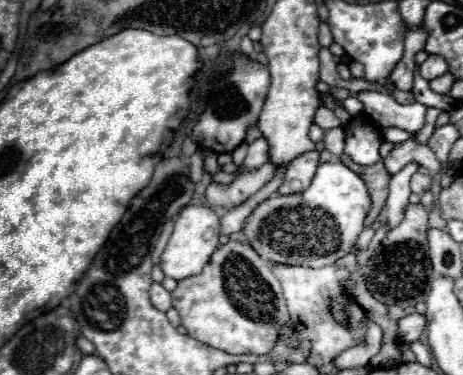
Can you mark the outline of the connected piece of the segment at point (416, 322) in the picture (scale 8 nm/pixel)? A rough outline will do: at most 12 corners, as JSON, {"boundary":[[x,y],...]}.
{"boundary":[[414,314],[398,320],[396,344],[410,346],[420,338],[426,318]]}

